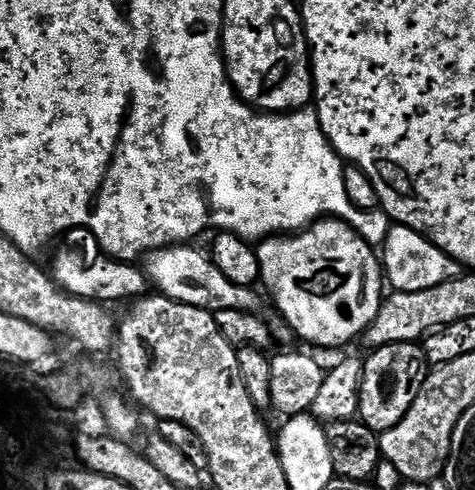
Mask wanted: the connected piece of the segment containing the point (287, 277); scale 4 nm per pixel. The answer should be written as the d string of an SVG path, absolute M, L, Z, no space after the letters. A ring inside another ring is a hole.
M331 217L317 219L303 231L259 240L255 252L260 266L259 282L272 294L280 310L279 318L292 328L297 340L305 339L316 347L344 347L355 339L357 342L374 321L386 291L382 263L374 248L349 223Z

